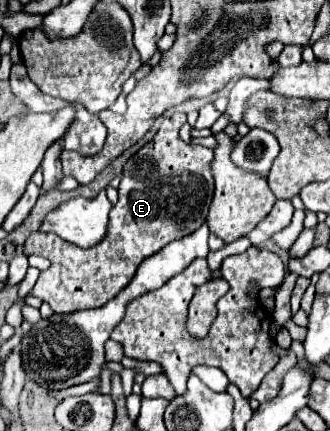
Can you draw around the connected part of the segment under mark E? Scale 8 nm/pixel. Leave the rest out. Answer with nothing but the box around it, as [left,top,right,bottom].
[25,113,215,313]

